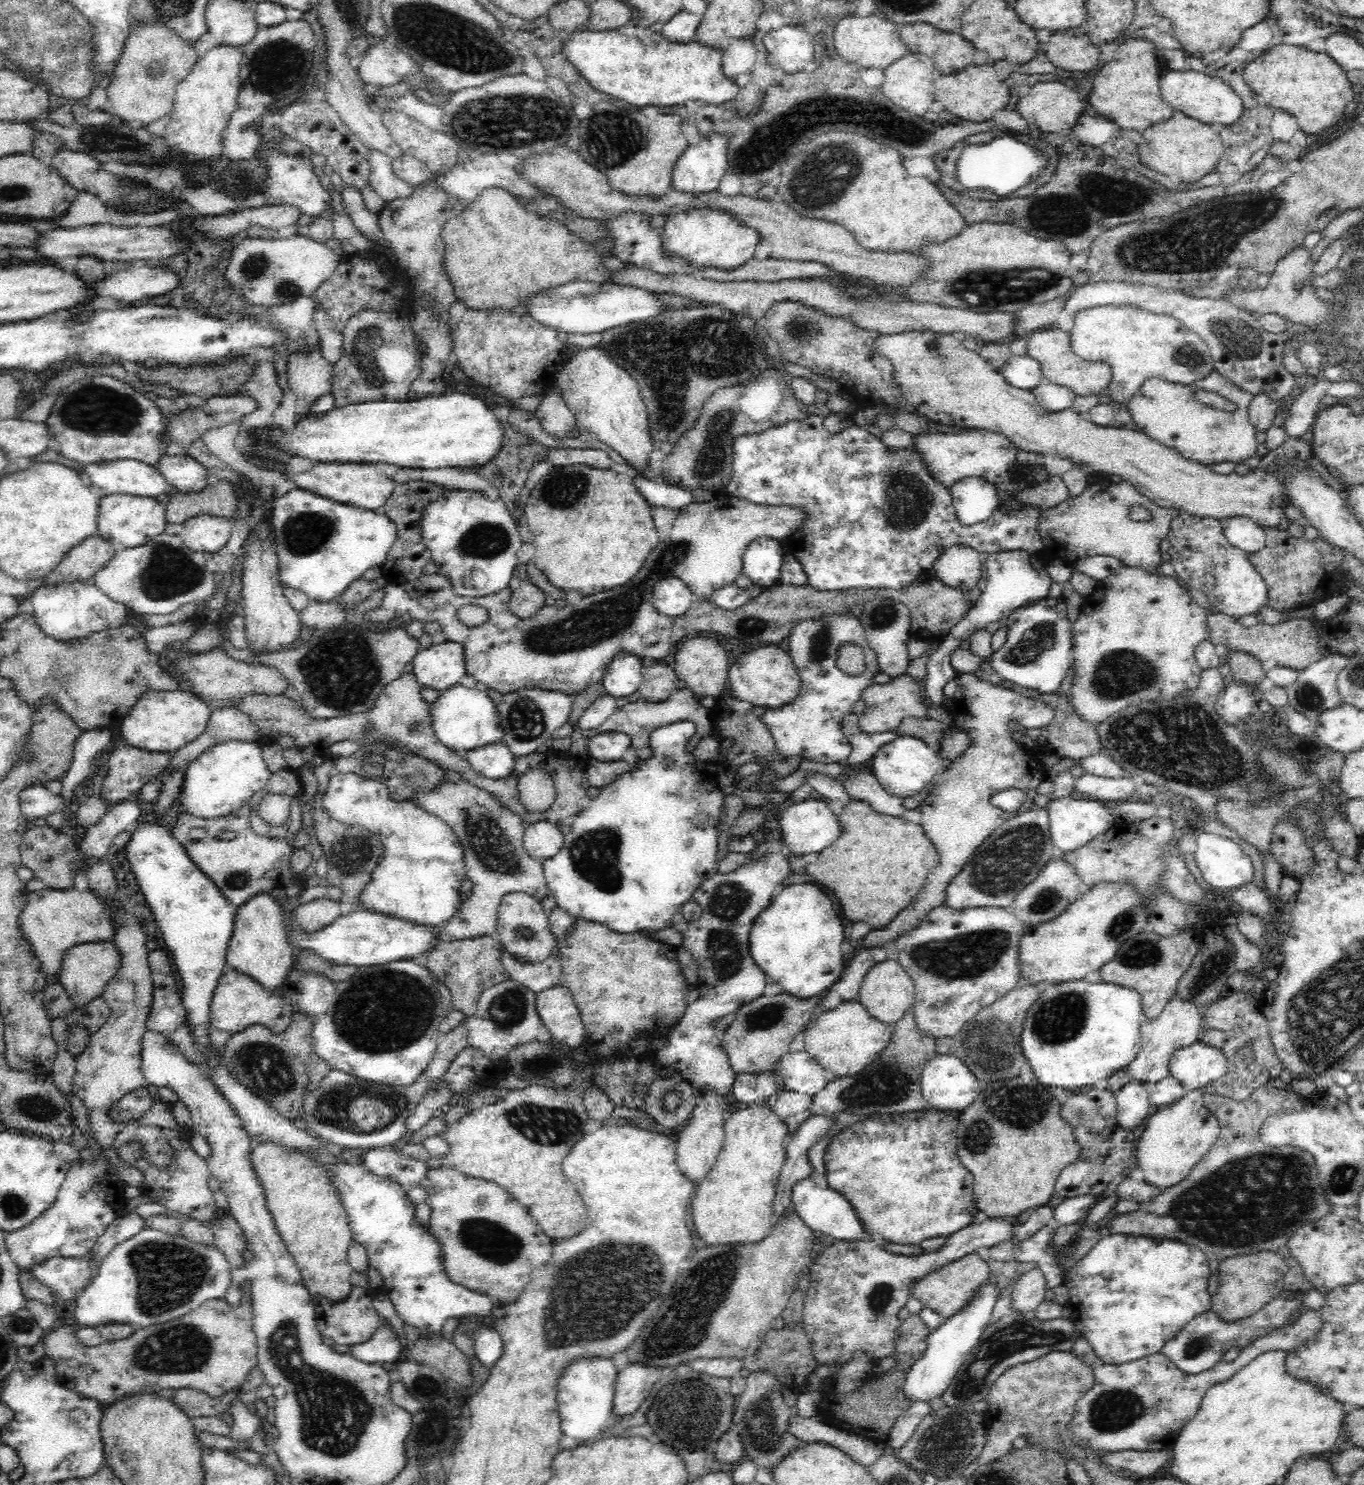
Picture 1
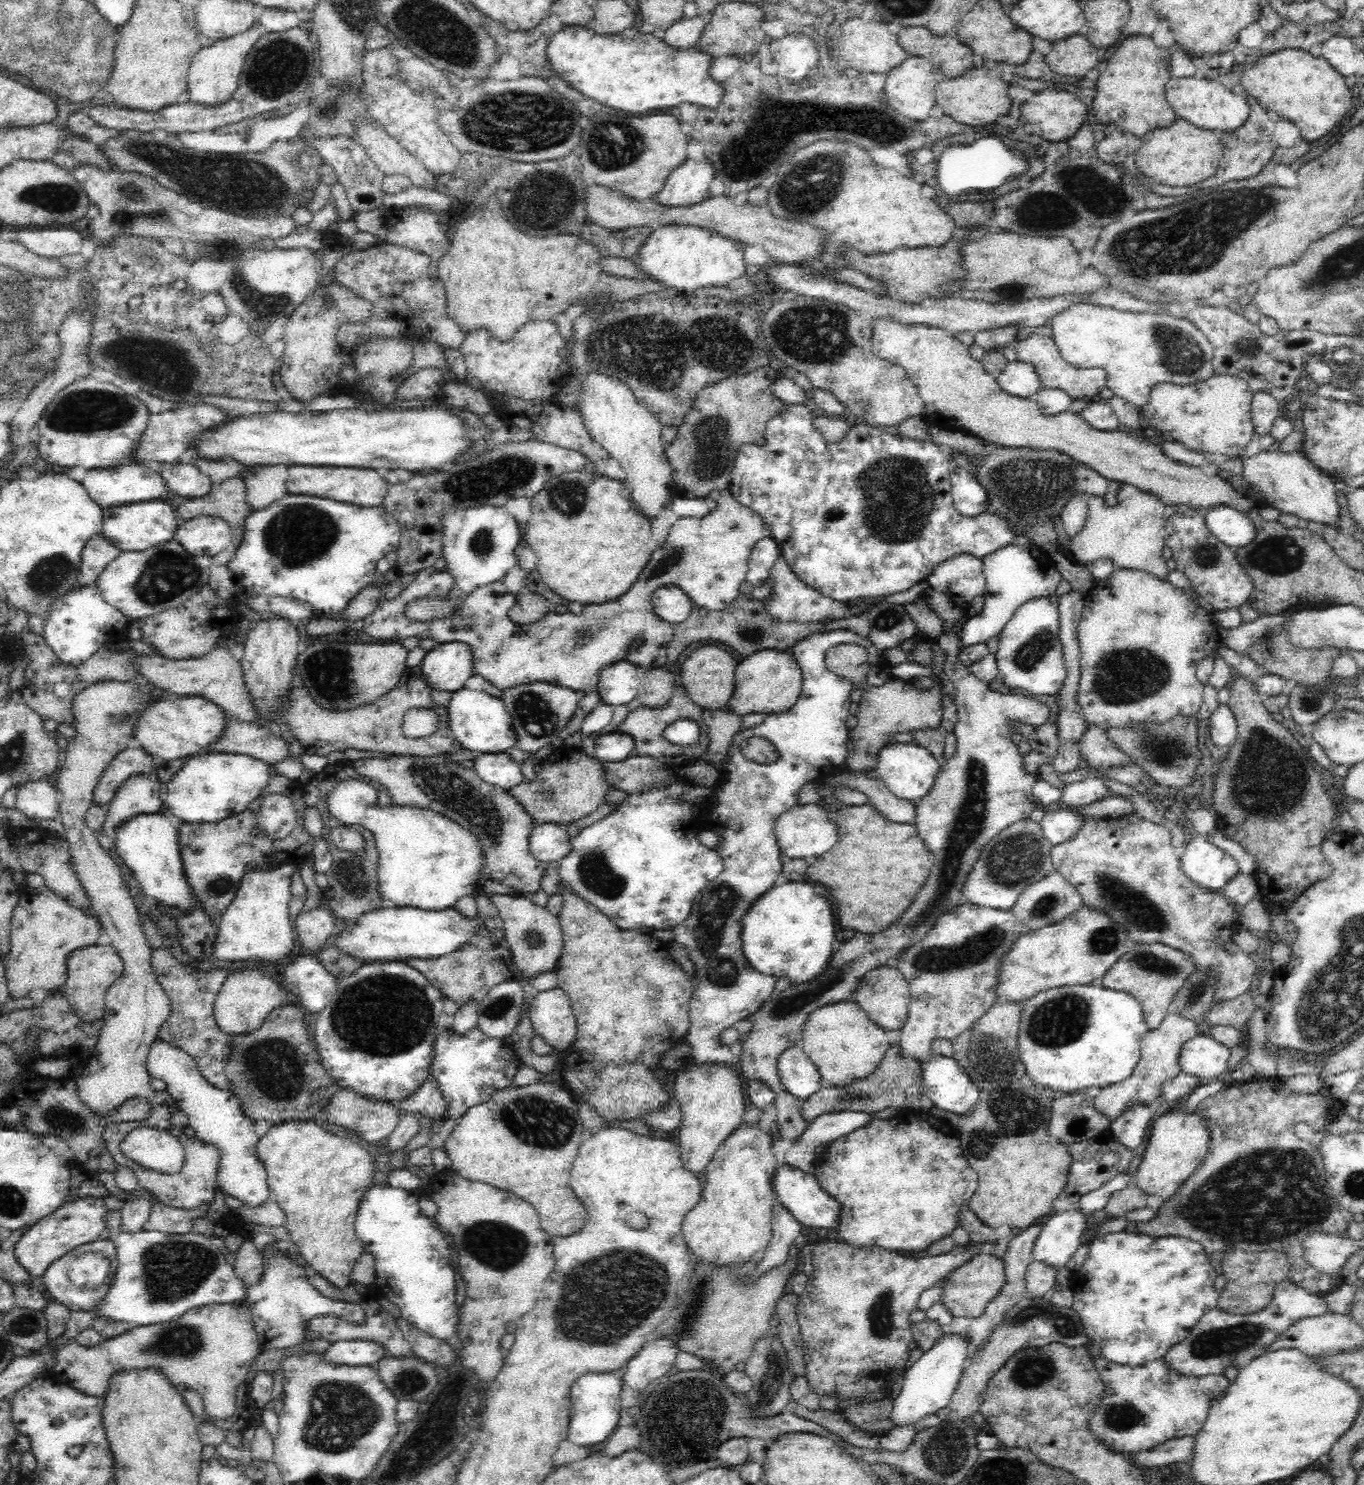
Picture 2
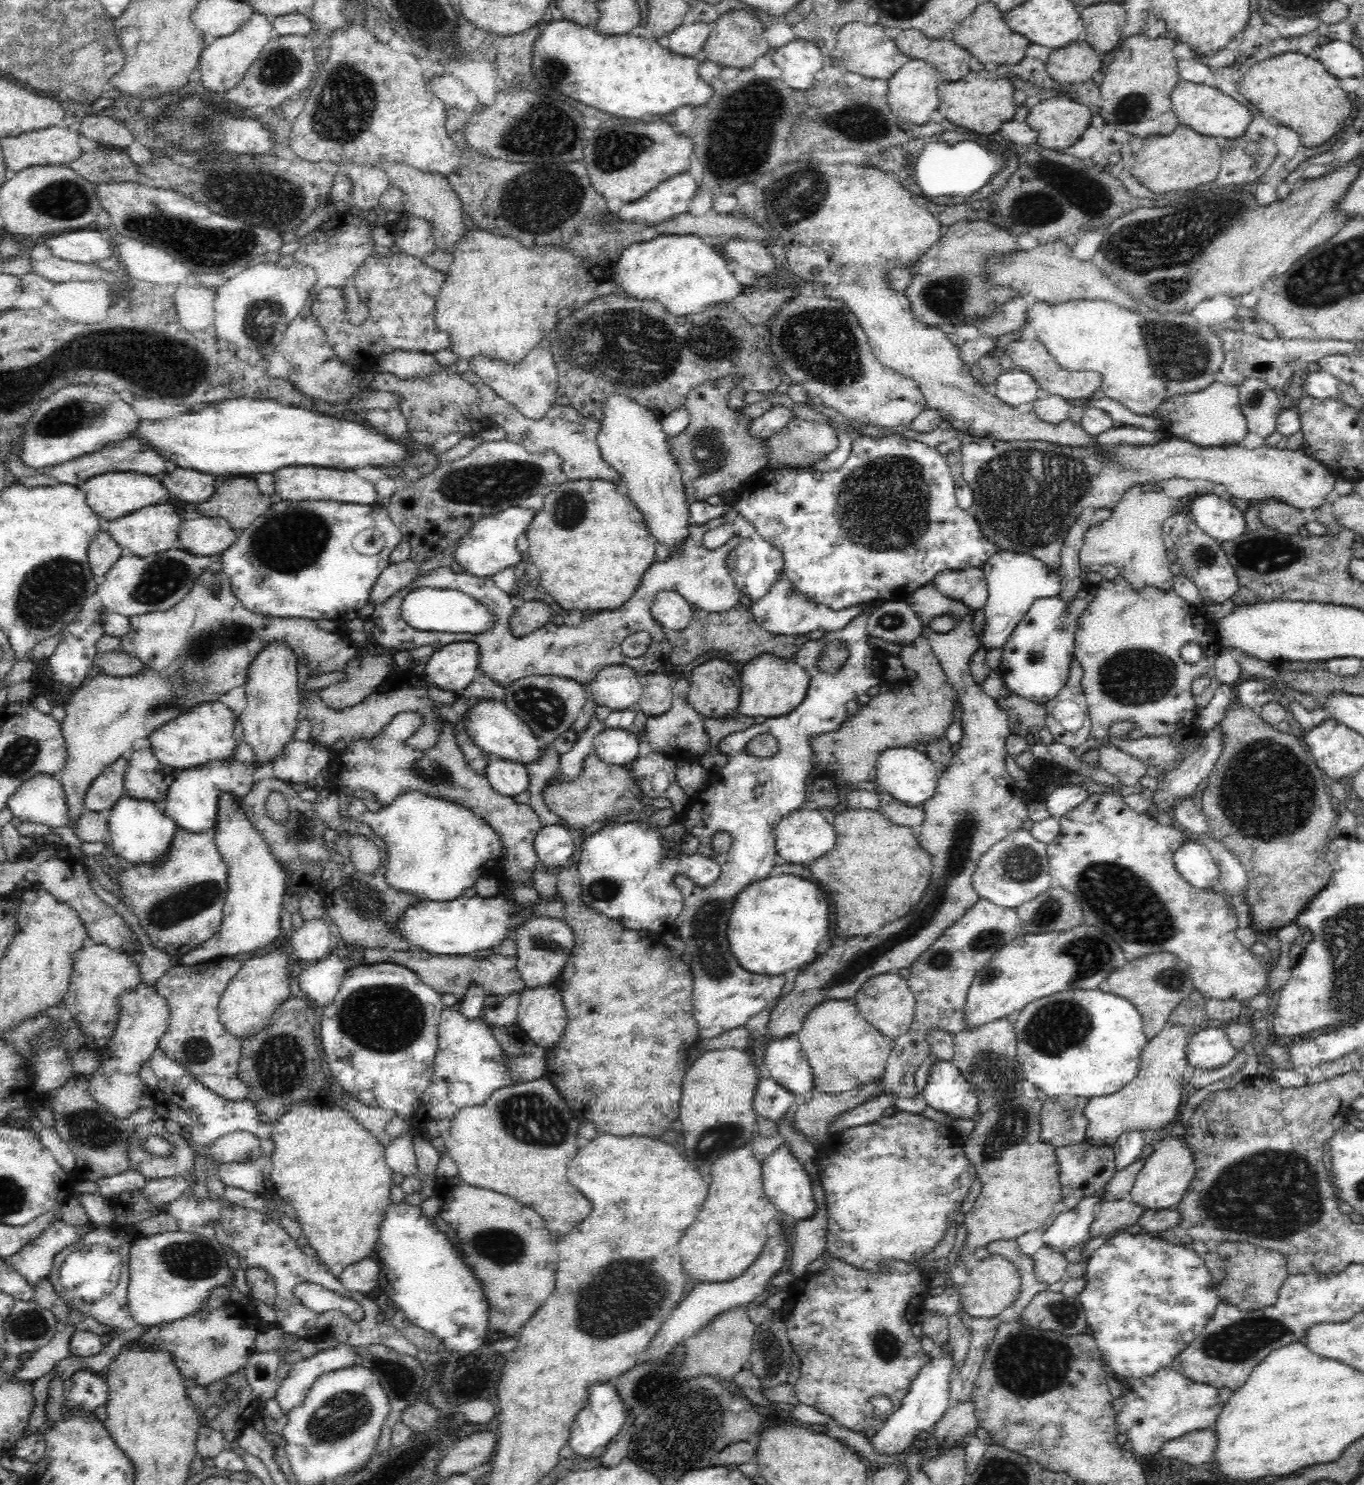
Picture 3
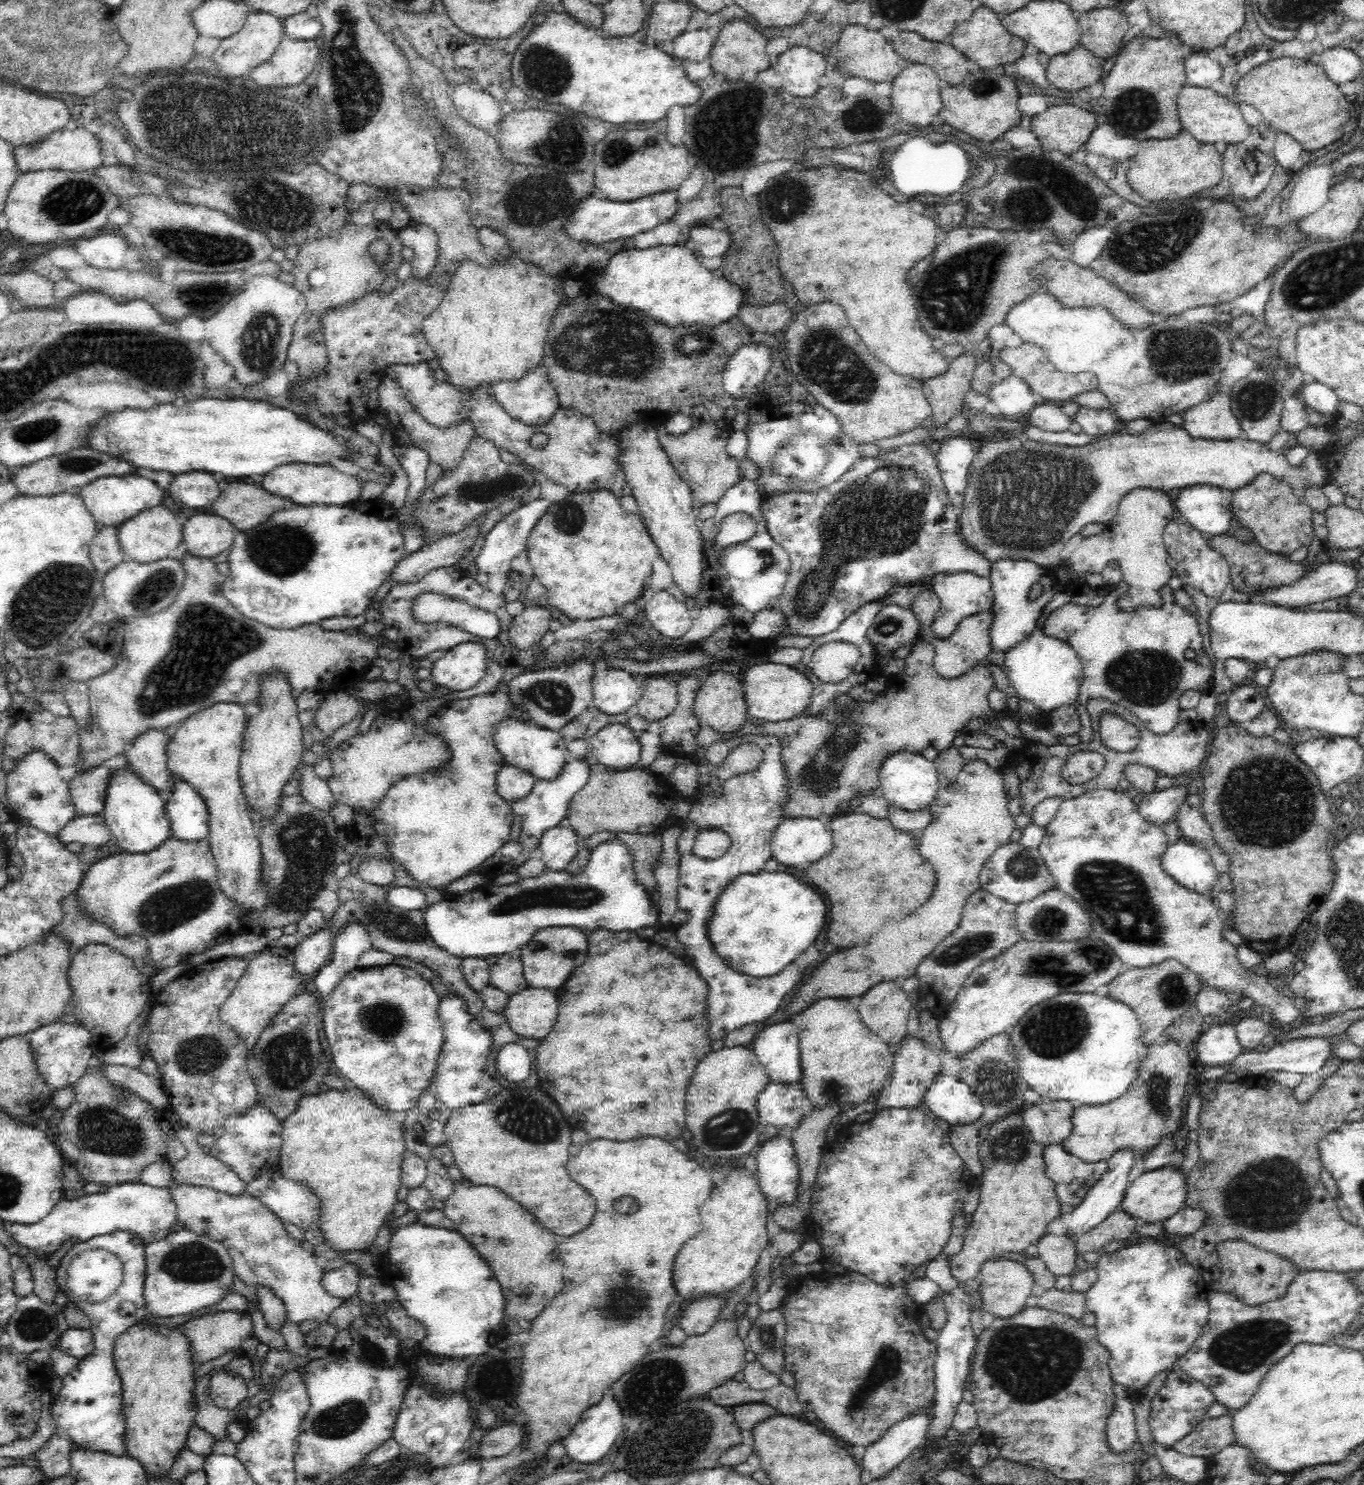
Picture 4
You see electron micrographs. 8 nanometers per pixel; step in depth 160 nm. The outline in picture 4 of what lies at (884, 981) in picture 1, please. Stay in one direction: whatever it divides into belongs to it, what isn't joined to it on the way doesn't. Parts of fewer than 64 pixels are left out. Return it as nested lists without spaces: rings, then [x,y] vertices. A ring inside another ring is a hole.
[[[894,981],[875,983],[861,998],[857,1011],[862,1022],[888,1046],[906,1037],[910,999]]]

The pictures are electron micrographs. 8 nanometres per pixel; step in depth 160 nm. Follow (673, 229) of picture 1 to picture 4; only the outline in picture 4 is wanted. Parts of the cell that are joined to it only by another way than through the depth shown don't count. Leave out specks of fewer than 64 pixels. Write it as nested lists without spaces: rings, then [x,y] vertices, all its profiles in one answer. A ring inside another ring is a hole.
[[[688,246],[650,247],[646,250],[625,250],[614,254],[607,266],[594,276],[594,288],[599,295],[609,298],[616,305],[632,308],[643,315],[658,319],[666,326],[692,326],[694,322],[702,322],[704,326],[718,326],[718,322],[728,322],[734,318],[742,306],[742,290],[728,279],[712,276]]]

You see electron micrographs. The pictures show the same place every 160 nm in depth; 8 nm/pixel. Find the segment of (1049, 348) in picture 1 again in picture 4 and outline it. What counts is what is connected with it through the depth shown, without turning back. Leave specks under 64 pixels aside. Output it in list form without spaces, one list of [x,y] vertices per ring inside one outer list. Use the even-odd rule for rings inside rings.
[[[1020,344],[1020,346],[1015,348],[1004,348],[999,353],[999,359],[1010,366],[1011,374],[1024,380],[1026,385],[1030,387],[1030,390],[1043,402],[1059,403],[1061,401],[1070,401],[1078,394],[1084,394],[1084,392],[1090,392],[1098,388],[1095,374],[1081,372],[1073,375],[1060,372],[1046,359],[1044,352],[1034,345]]]

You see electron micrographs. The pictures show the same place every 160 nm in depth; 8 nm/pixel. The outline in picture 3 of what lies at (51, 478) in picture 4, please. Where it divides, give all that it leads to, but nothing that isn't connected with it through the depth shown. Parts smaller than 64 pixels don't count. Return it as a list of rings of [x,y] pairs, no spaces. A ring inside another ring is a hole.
[[[127,438],[124,441],[110,442],[106,447],[96,450],[84,457],[76,457],[72,461],[62,462],[61,465],[39,470],[42,475],[53,478],[62,484],[78,486],[81,480],[86,481],[94,475],[108,474],[110,471],[137,471],[138,474],[156,475],[164,471],[166,460],[150,445],[140,439]]]

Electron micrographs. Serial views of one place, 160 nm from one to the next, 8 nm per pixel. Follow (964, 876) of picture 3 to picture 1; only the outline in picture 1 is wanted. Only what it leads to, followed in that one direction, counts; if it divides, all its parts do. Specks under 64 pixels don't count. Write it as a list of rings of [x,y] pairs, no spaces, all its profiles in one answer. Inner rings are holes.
[[[954,672],[957,683],[953,714],[957,729],[965,732],[970,746],[940,772],[933,782],[936,785],[926,798],[918,804],[921,812],[921,826],[926,838],[930,838],[936,848],[939,860],[934,870],[926,878],[926,886],[916,896],[914,904],[898,914],[886,930],[872,930],[858,944],[844,950],[843,964],[845,971],[856,951],[860,949],[882,947],[886,942],[896,942],[902,935],[914,930],[919,922],[933,908],[941,907],[946,902],[946,887],[951,878],[972,858],[974,851],[998,830],[1007,819],[1016,818],[1034,808],[1034,796],[1038,785],[1046,780],[1046,769],[1041,761],[1028,758],[1026,750],[1012,738],[1009,722],[1015,720],[1026,729],[1048,727],[1055,718],[1055,711],[1042,700],[1036,701],[1015,691],[993,686],[983,682],[974,673]],[[1022,790],[1027,794],[1026,802],[1019,810],[1006,812],[991,802],[991,795],[999,791]],[[828,986],[826,991],[822,990],[821,993],[814,994],[812,998],[796,998],[782,992],[775,996],[762,995],[760,998],[741,1006],[721,1041],[721,1047],[730,1059],[732,1070],[737,1075],[772,1073],[777,1079],[775,1094],[781,1095],[785,1088],[778,1076],[779,1062],[788,1053],[792,1040],[808,1026],[815,1008],[819,1009],[821,1000],[830,987]]]

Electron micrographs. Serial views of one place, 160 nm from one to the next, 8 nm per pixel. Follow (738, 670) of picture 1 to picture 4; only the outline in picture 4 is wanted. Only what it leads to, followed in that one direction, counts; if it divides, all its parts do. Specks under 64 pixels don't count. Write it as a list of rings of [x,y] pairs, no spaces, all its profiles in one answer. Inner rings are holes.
[[[756,662],[748,669],[742,687],[749,718],[765,722],[786,722],[801,716],[810,706],[814,690],[809,678],[801,671],[782,663],[764,662]]]

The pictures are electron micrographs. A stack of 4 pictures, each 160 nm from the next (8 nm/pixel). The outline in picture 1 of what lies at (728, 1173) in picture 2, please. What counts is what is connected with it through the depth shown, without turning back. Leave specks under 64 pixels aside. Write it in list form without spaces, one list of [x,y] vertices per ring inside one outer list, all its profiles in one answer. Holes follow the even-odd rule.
[[[752,1103],[750,1108],[732,1112],[724,1123],[725,1139],[714,1167],[698,1183],[698,1192],[692,1202],[692,1220],[698,1238],[706,1246],[746,1246],[760,1243],[774,1230],[773,1201],[775,1189],[785,1162],[785,1149],[782,1140],[786,1136],[786,1123],[782,1124],[777,1114],[770,1108],[758,1108]]]

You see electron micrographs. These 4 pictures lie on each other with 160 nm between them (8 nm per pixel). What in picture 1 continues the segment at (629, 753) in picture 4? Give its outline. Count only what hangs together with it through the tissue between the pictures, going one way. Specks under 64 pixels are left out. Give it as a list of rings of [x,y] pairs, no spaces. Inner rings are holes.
[[[606,732],[604,734],[594,735],[587,740],[589,756],[599,762],[615,762],[622,759],[625,751],[631,747],[631,738],[623,733]]]

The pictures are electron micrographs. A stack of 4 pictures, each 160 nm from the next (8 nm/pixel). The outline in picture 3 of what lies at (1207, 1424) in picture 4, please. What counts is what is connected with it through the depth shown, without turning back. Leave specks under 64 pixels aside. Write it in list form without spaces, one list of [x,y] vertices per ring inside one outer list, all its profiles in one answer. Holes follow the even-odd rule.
[[[1214,1427],[1202,1430],[1194,1430],[1180,1438],[1175,1438],[1160,1450],[1162,1456],[1179,1462],[1187,1462],[1188,1465],[1204,1464],[1212,1462],[1216,1448],[1216,1436]]]

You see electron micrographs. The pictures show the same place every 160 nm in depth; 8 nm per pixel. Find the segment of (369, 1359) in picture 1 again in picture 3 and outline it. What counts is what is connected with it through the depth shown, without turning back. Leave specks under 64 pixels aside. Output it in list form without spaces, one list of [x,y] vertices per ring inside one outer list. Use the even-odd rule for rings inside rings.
[[[339,1343],[337,1347],[321,1350],[307,1359],[291,1364],[288,1374],[282,1380],[278,1380],[273,1396],[280,1405],[280,1413],[286,1417],[294,1407],[299,1407],[318,1377],[346,1368],[355,1362],[354,1348]]]

